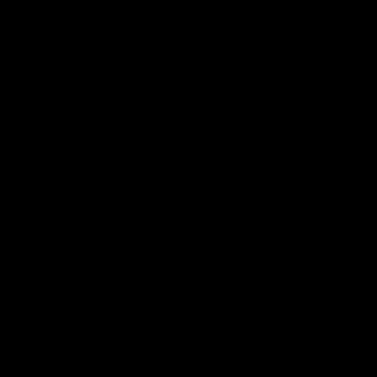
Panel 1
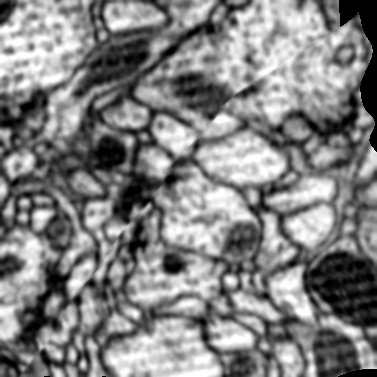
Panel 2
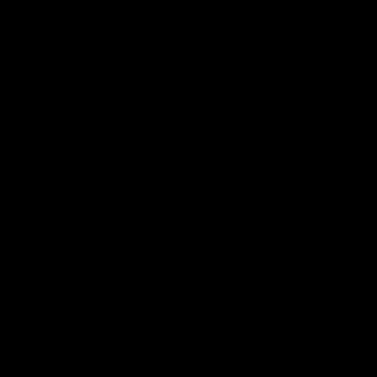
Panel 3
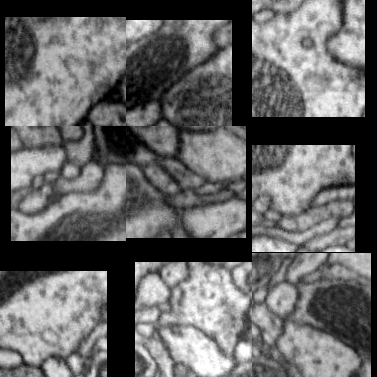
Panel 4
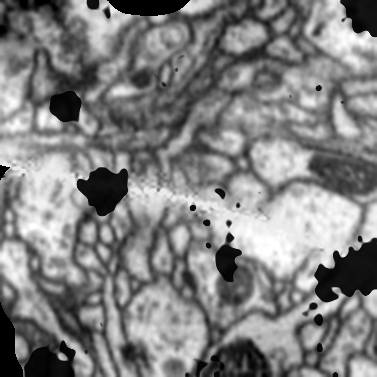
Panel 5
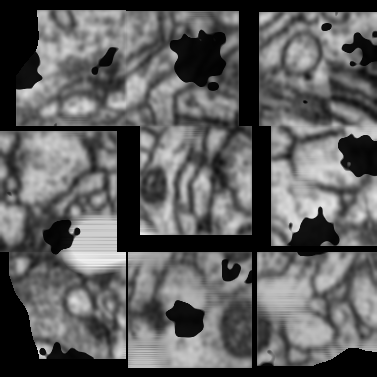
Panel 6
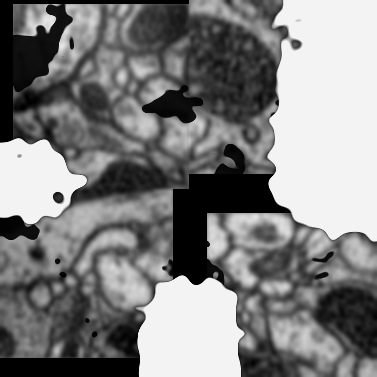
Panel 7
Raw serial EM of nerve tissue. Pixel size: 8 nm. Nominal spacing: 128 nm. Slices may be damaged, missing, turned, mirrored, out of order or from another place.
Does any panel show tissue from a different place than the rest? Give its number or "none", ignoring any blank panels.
none

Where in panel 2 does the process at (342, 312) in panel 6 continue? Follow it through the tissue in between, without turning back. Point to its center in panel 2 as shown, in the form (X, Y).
(285, 351)

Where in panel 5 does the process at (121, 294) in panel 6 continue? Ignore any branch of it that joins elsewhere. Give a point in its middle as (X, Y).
(100, 345)

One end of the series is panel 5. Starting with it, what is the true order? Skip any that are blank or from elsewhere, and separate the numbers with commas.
5, 6, 2, 4, 7

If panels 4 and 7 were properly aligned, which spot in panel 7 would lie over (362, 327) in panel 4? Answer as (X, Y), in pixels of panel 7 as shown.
(355, 328)

